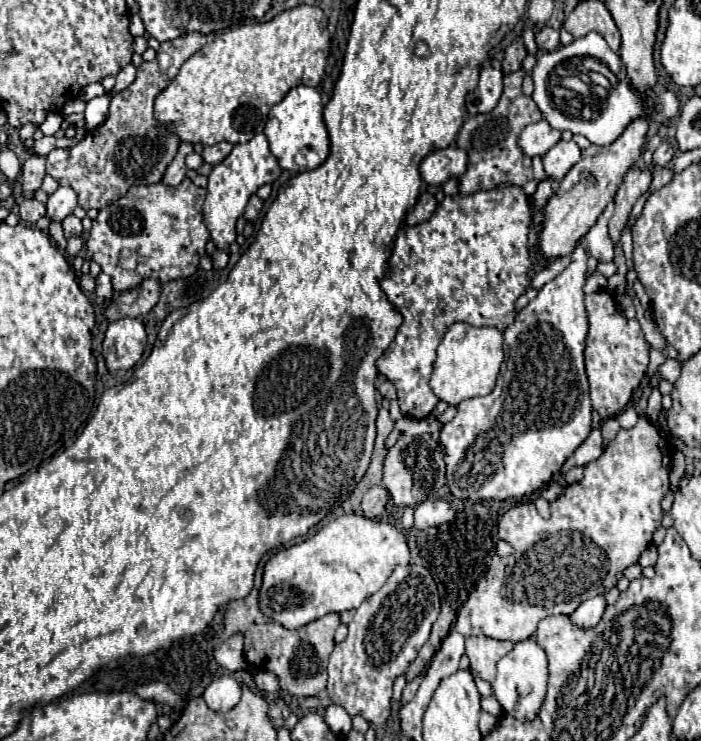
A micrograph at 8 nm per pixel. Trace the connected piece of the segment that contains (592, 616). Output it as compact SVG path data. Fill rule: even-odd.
M597 596L597 598L585 600L569 618L577 628L589 630L589 628L597 626L597 622L603 616L603 610L605 610L605 600L603 600L603 596Z

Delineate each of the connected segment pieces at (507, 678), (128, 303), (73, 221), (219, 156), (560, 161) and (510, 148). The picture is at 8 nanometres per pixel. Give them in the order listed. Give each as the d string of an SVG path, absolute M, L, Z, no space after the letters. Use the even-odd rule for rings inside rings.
M535 636L517 642L513 646L511 654L503 656L497 662L497 678L493 682L493 690L495 690L495 698L499 700L499 704L503 706L505 712L509 712L521 720L535 718L535 714L541 708L541 702L545 698L545 690L547 690L547 674L549 674L547 666L549 666L547 654L539 646Z
M145 278L139 286L121 292L115 300L107 304L105 316L113 322L119 318L141 318L151 312L151 308L157 304L161 296L161 282L155 278Z
M69 214L63 222L63 230L65 230L65 238L71 238L71 236L81 236L83 234L83 226L81 226L81 220L73 214Z
M219 142L219 144L213 144L213 146L205 146L203 148L203 160L207 162L207 164L211 164L211 166L215 166L215 164L219 164L229 152L231 152L231 144L229 142Z
M559 140L545 156L543 156L543 166L545 166L545 172L555 178L555 180L563 180L563 176L573 168L573 164L579 160L581 156L581 150L579 146L569 140Z
M523 70L505 74L503 84L505 84L505 88L499 98L499 104L489 114L471 116L459 130L457 146L463 148L469 156L467 172L459 180L461 194L473 194L473 190L489 190L499 184L523 186L527 180L533 178L531 158L519 150L517 136L527 124L541 120L541 112L537 110L537 106L533 106L533 100L529 96L525 96L521 90Z

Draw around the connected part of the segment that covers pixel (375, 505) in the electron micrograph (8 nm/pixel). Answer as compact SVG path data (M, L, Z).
M383 484L379 486L371 486L365 496L363 496L363 502L361 502L361 508L363 508L363 514L367 518L377 518L385 512L385 506L389 502L389 492Z

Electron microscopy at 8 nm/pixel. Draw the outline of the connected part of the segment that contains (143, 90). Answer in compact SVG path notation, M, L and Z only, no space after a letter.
M185 32L183 36L161 44L153 62L143 62L137 70L135 82L119 92L109 106L107 120L95 130L87 130L85 138L71 148L55 148L47 156L47 174L59 184L71 186L79 196L79 206L105 208L109 202L121 198L133 184L155 184L161 180L167 164L179 150L179 136L157 122L155 98L169 86L177 76L181 64L193 56L207 36L201 32Z

